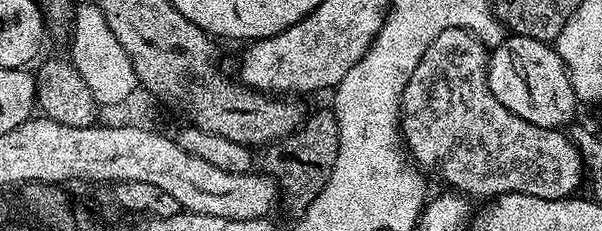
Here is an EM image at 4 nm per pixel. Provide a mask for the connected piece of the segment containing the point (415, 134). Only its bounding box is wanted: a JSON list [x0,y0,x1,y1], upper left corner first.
[400,28,586,200]

